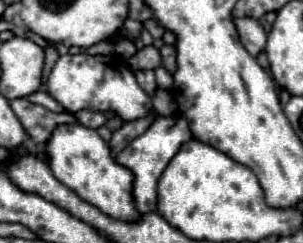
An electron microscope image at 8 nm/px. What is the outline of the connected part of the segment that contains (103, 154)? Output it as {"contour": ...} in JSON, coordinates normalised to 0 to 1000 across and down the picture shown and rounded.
{"contour":[[[198,510],[152,584],[145,634],[178,733],[244,782],[277,831],[297,831],[343,881],[389,905],[449,905],[462,889],[436,815],[436,708],[376,667],[356,593],[317,535],[264,510]]]}

